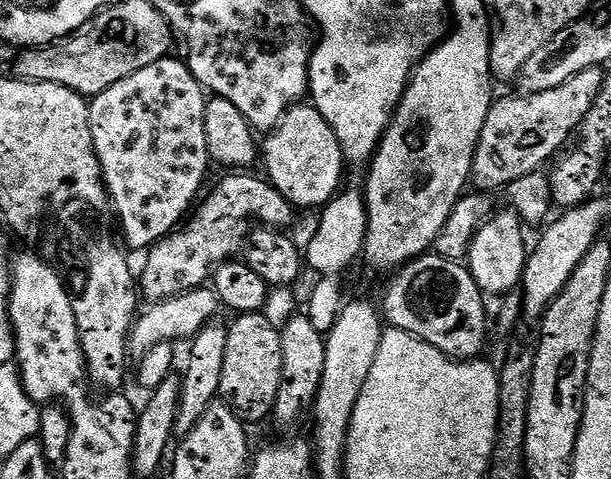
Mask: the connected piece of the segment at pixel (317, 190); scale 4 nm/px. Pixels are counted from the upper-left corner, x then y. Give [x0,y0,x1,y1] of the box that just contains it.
[261,104,345,208]

